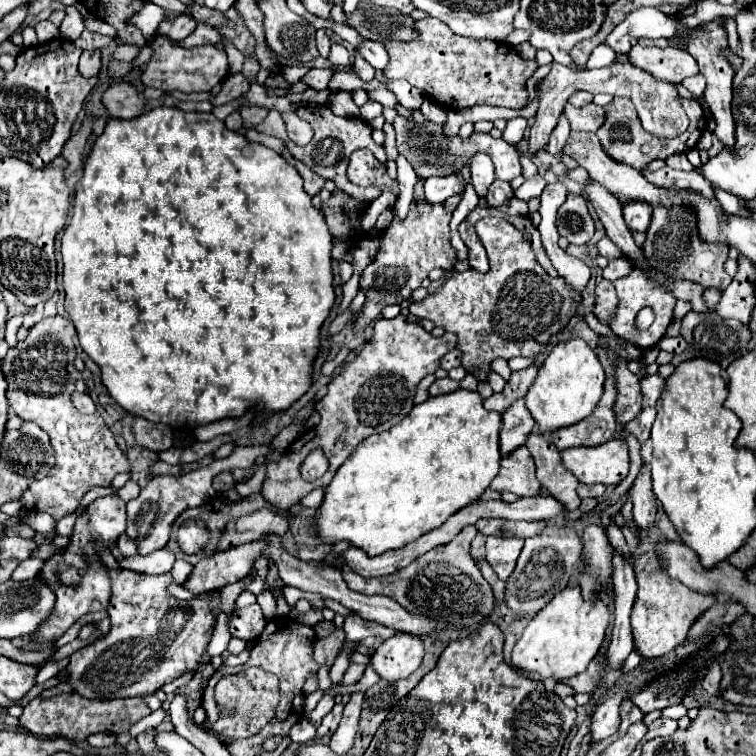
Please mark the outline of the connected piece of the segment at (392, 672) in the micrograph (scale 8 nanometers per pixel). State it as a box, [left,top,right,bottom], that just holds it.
[372,633,424,681]

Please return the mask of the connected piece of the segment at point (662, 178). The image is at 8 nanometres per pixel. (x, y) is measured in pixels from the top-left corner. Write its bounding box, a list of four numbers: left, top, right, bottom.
[646,167,714,197]

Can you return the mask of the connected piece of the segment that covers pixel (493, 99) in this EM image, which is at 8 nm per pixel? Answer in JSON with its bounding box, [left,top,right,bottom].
[384,17,538,109]

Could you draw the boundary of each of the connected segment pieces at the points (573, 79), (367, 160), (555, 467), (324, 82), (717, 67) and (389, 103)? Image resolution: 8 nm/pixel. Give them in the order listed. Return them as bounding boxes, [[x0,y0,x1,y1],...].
[[528,63,688,155],[348,149,398,197],[526,433,582,511],[304,69,334,89],[688,21,734,149],[368,87,396,107]]

